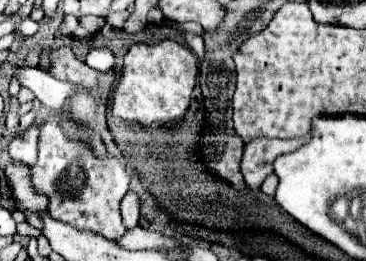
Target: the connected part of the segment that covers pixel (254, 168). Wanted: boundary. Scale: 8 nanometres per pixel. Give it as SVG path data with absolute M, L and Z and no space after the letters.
M310 133L300 137L300 139L268 139L268 137L260 137L260 139L252 139L246 147L244 147L244 157L242 157L242 175L244 181L250 189L260 189L262 181L274 173L274 159L282 153L292 153L296 149L300 149L304 143L310 141Z

